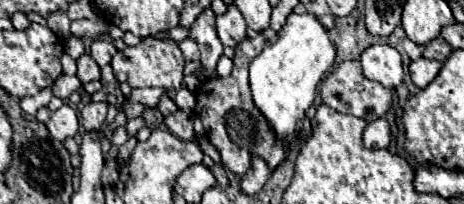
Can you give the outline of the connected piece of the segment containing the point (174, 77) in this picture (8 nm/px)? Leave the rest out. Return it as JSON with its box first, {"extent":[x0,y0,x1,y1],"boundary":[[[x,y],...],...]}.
{"extent":[111,38,185,94],"boundary":[[[145,38],[141,44],[117,52],[113,56],[111,66],[113,66],[115,78],[119,82],[127,82],[133,88],[157,86],[157,88],[165,88],[167,92],[173,94],[173,92],[177,92],[181,88],[185,60],[183,60],[183,56],[181,56],[181,52],[179,52],[179,48],[177,48],[175,42],[163,42],[163,40]]]}

